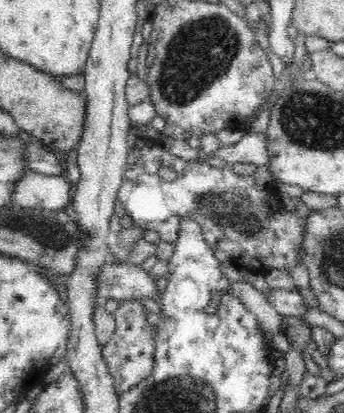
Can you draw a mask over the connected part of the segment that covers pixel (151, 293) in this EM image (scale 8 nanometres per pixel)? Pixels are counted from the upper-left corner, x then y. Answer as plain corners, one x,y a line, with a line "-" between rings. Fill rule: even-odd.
106,262
97,276
96,300
104,303
107,300
140,300
152,298
159,302
162,292
156,289
156,281
150,272
140,265
116,264

